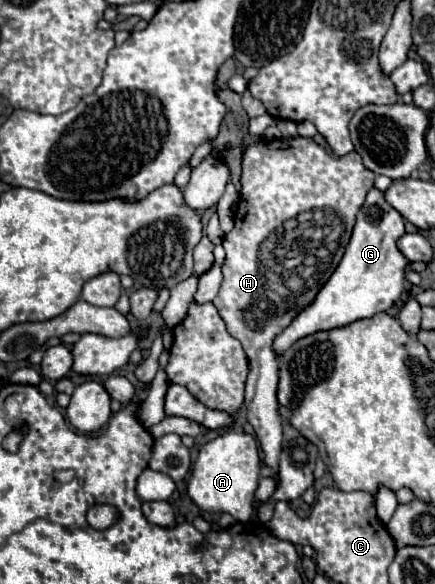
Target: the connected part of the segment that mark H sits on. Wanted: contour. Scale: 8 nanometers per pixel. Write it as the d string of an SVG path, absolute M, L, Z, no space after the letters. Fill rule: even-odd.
M313 137L275 139L249 145L241 165L241 199L235 209L235 229L223 237L227 257L223 265L223 283L213 305L227 323L227 331L243 343L249 357L251 371L245 385L247 419L257 433L265 463L277 471L283 433L275 395L279 355L273 351L273 341L315 301L321 287L337 269L349 245L355 215L363 205L367 191L373 187L375 173L363 165L357 151L335 157ZM315 209L321 209L323 213L321 223L309 219L307 231L277 233L287 219L295 219L297 215Z

